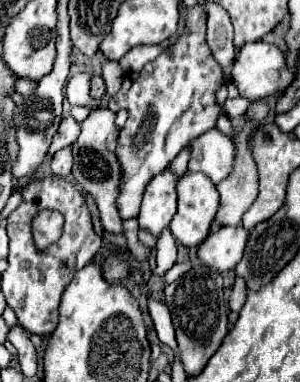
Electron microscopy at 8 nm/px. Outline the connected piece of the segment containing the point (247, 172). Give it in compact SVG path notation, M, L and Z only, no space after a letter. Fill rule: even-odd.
M255 101L251 105L251 121L245 123L245 127L241 131L237 131L237 157L235 157L235 169L231 173L231 177L227 177L227 181L221 181L217 185L217 191L221 195L221 203L219 203L219 209L217 209L217 215L215 215L215 223L219 225L241 225L241 217L243 213L249 209L249 205L255 201L257 197L257 169L255 169L255 163L253 163L253 157L251 157L251 151L247 149L247 137L251 135L251 129L255 127L255 121L263 119L267 115L269 107L263 103L263 101Z

